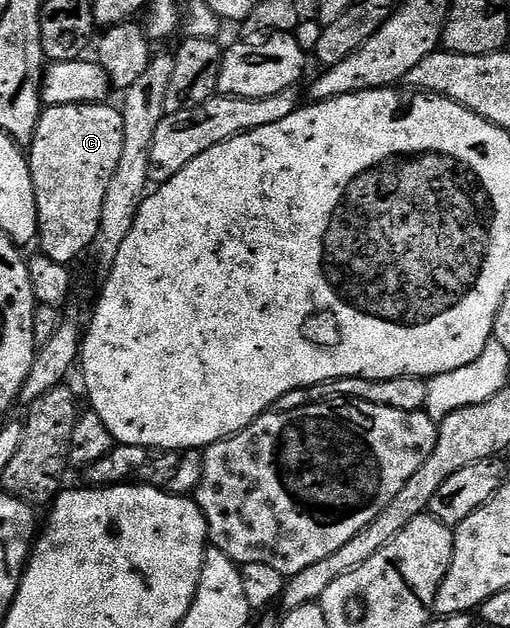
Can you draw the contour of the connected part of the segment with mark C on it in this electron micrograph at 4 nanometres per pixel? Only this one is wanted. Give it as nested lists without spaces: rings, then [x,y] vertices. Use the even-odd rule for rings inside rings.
[[[83,103],[44,107],[41,110],[36,132],[32,135],[28,167],[32,171],[38,205],[38,247],[43,255],[50,257],[50,261],[72,265],[83,251],[85,254],[91,248],[98,237],[106,188],[110,186],[110,177],[114,177],[114,169],[118,169],[118,160],[121,158],[122,117],[115,106],[112,108],[108,103]]]

